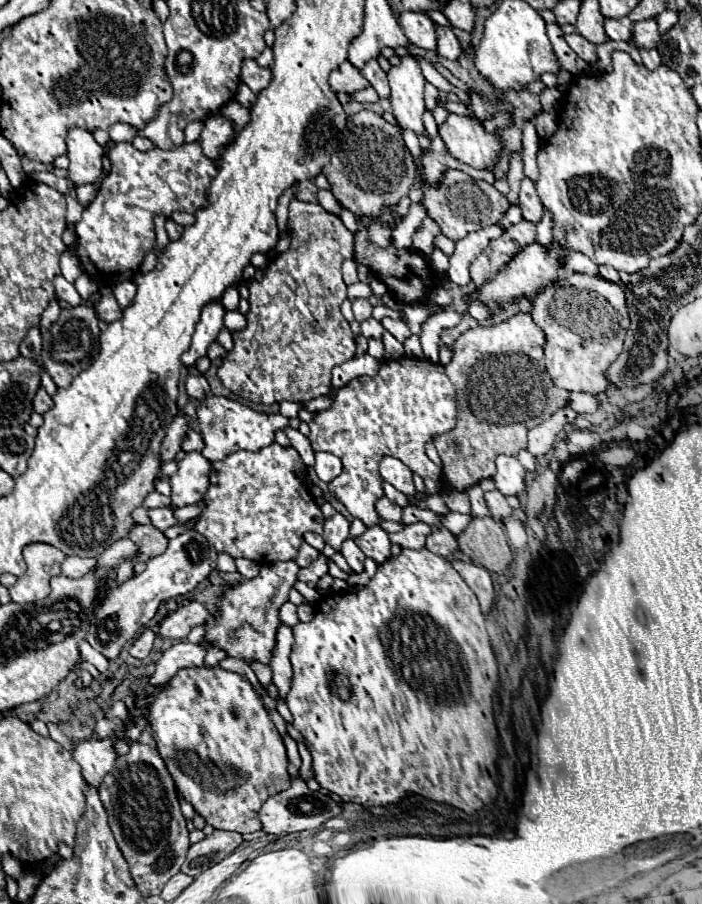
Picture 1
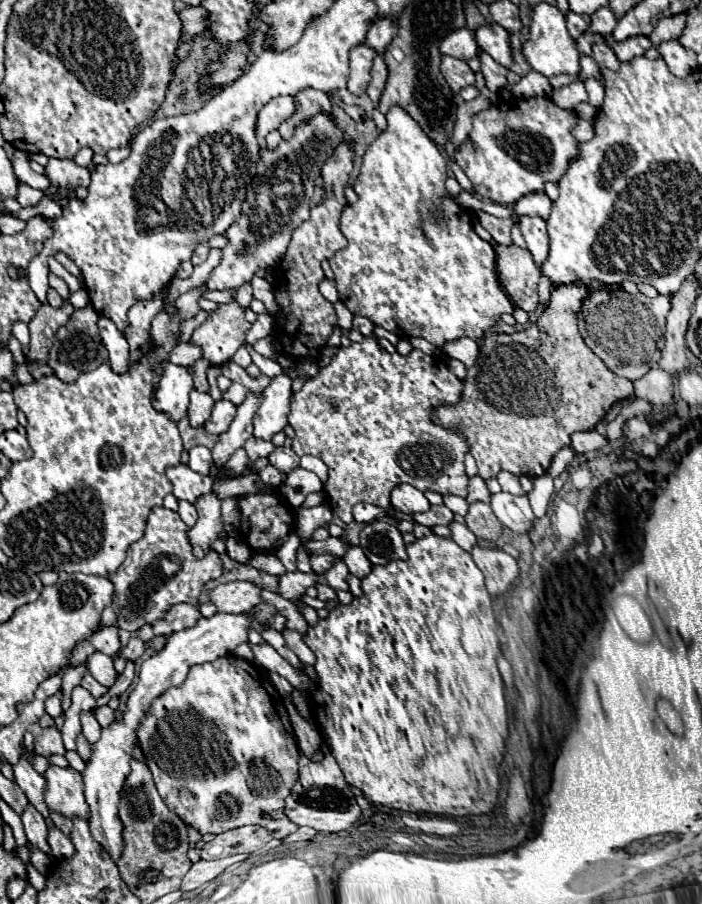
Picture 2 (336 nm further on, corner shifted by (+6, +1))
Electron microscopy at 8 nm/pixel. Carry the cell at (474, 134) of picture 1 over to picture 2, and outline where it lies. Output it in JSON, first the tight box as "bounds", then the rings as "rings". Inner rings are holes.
{"bounds":[454,98,576,204],"rings":[[[516,98],[512,102],[500,102],[482,110],[474,118],[474,130],[470,132],[468,140],[456,148],[454,158],[464,174],[470,178],[474,192],[482,198],[490,198],[500,204],[514,204],[520,196],[528,192],[542,192],[544,182],[558,182],[564,170],[568,168],[568,158],[576,154],[576,140],[572,138],[570,130],[576,124],[576,114],[558,108],[550,98]]]}

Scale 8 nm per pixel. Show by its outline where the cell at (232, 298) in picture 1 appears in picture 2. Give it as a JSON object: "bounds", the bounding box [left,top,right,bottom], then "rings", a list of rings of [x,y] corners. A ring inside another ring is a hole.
{"bounds":[170,342,202,366],"rings":[[[182,342],[178,344],[172,354],[170,354],[170,362],[172,364],[186,364],[186,366],[192,366],[198,358],[202,356],[202,346],[194,344],[194,342]]]}

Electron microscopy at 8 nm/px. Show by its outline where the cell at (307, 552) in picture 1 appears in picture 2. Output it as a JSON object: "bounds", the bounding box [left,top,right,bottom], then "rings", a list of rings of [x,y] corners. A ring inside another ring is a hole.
{"bounds":[310,554,336,574],"rings":[[[324,554],[324,556],[312,556],[310,558],[310,564],[312,564],[312,570],[316,572],[316,574],[324,574],[330,566],[332,566],[332,562],[334,562],[336,558],[334,556],[328,556],[328,554]]]}

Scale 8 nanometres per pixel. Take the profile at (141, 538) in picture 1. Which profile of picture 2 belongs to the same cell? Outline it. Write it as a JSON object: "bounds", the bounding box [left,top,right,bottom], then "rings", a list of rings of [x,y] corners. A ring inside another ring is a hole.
{"bounds":[108,506,222,632],"rings":[[[154,506],[146,522],[144,536],[128,548],[126,560],[114,574],[108,576],[118,600],[112,602],[112,608],[118,614],[118,626],[122,630],[136,632],[144,624],[154,624],[174,604],[196,604],[202,594],[202,586],[222,574],[222,562],[214,550],[210,550],[208,558],[202,558],[200,562],[192,558],[186,530],[188,526],[176,512],[164,506]]]}

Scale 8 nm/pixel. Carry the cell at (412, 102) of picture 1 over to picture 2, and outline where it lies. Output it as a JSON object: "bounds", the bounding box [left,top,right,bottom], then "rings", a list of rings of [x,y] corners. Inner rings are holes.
{"bounds":[330,104,514,346],"rings":[[[398,104],[388,110],[386,120],[386,130],[376,136],[364,154],[362,170],[354,184],[358,202],[346,206],[340,218],[340,230],[348,246],[330,258],[340,300],[352,314],[366,316],[372,324],[400,338],[420,336],[434,346],[462,336],[478,340],[498,322],[502,312],[514,310],[512,300],[496,278],[494,248],[472,230],[470,214],[446,198],[446,160],[420,124]]]}

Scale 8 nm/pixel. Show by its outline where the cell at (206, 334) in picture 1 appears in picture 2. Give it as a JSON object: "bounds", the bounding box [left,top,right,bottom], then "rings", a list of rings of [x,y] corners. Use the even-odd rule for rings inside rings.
{"bounds":[154,364,194,422],"rings":[[[166,364],[164,378],[158,384],[154,406],[160,412],[168,412],[178,422],[188,410],[188,394],[194,388],[194,378],[188,366]]]}

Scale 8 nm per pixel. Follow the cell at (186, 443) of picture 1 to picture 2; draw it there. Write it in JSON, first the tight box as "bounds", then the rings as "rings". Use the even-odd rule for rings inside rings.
{"bounds":[188,446,212,474],"rings":[[[194,446],[190,448],[190,462],[188,466],[194,470],[194,472],[200,472],[200,474],[208,474],[210,468],[212,468],[212,456],[210,456],[210,450],[206,446]]]}

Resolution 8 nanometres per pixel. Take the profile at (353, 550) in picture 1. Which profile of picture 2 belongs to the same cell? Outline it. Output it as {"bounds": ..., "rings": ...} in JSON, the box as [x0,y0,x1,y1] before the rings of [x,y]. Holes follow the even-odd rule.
{"bounds":[344,544,372,578],"rings":[[[354,544],[348,546],[348,550],[346,550],[346,554],[344,554],[344,562],[346,562],[346,566],[350,568],[350,572],[352,572],[354,576],[358,576],[358,578],[368,576],[370,570],[372,570],[372,564],[370,564],[370,560],[364,556],[362,548],[360,548],[360,546],[354,546]]]}

